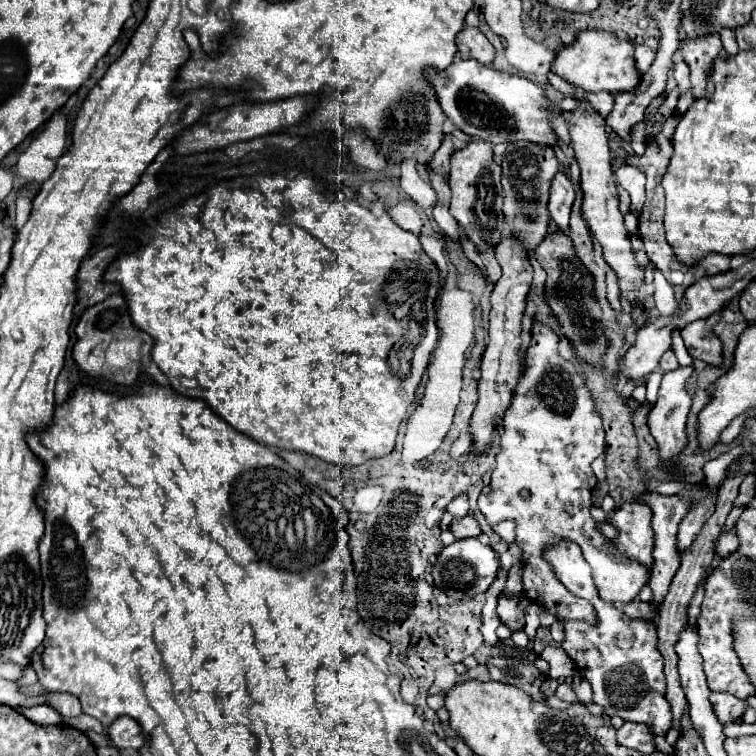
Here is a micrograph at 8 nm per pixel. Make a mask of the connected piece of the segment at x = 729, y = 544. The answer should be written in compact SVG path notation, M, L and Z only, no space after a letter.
M722 532L720 534L720 540L718 540L718 544L716 544L716 554L720 554L720 556L730 556L730 554L734 554L736 550L738 550L738 546L740 546L740 542L738 542L738 536L730 536L728 532Z

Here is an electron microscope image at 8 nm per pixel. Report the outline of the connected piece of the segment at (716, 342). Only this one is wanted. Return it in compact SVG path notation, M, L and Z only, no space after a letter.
M696 320L696 322L688 324L680 334L686 342L688 354L694 360L702 360L710 366L720 366L724 362L722 360L722 342L716 334L708 332L704 320Z

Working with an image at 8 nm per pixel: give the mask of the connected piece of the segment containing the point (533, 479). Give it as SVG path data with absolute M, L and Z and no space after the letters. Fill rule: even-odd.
M534 322L530 328L530 344L526 348L524 370L522 376L514 388L512 402L508 410L504 412L504 432L500 436L500 452L496 454L496 470L492 472L490 494L482 494L478 498L478 508L486 516L488 524L498 524L502 520L514 520L516 522L516 542L522 544L522 562L524 562L524 594L540 604L544 610L554 614L560 622L568 620L588 620L594 624L594 608L588 600L572 596L568 590L564 590L562 582L556 578L552 566L542 558L546 544L556 544L560 540L576 542L582 548L582 554L586 562L592 568L594 584L598 594L604 602L610 604L632 602L644 584L648 584L648 568L642 564L636 564L634 560L628 560L624 554L616 552L614 544L598 530L596 520L590 514L592 508L592 492L596 488L596 476L592 472L592 462L604 452L606 440L604 440L604 428L602 420L594 408L590 390L586 386L586 380L582 376L582 370L576 362L570 362L558 354L558 342L560 334L554 332L550 326ZM520 490L528 490L530 496L522 498Z

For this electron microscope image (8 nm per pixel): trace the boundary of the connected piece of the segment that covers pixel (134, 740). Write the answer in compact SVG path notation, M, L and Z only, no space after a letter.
M120 716L108 726L108 736L116 748L134 748L138 750L144 744L142 728L130 716Z

